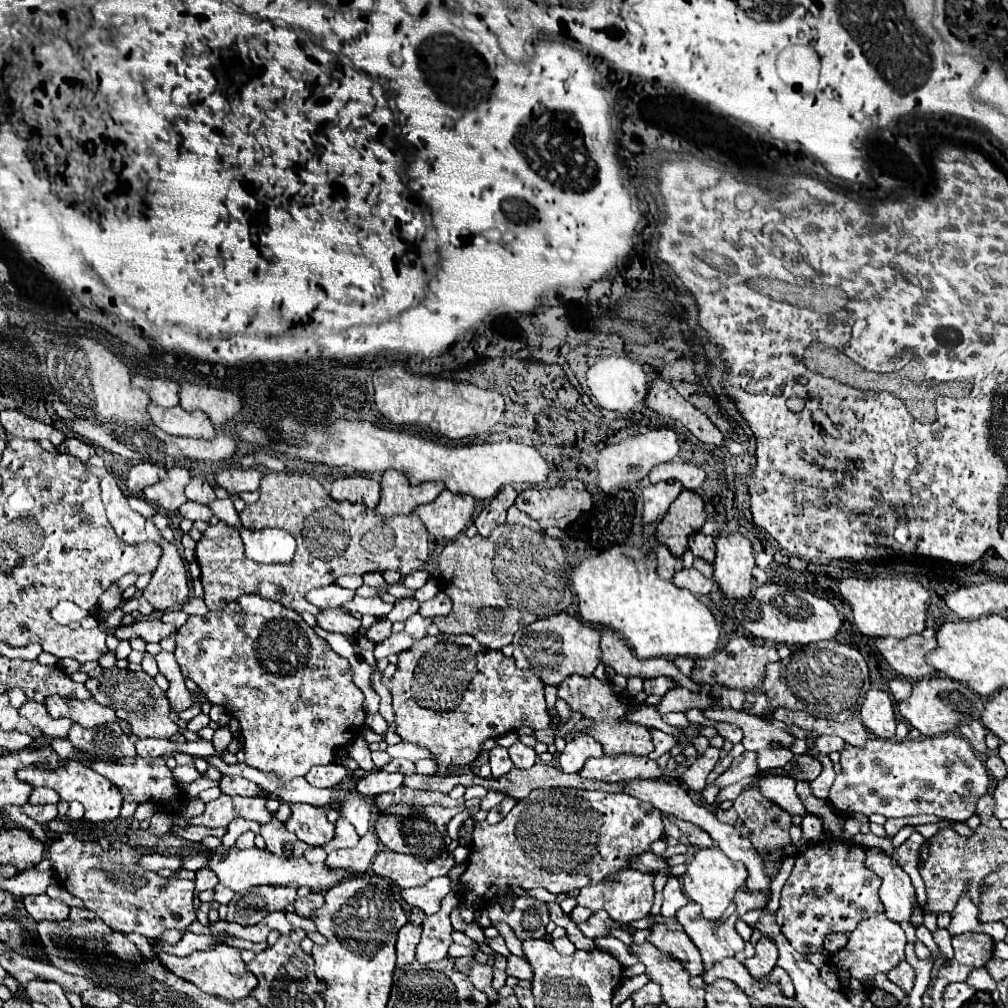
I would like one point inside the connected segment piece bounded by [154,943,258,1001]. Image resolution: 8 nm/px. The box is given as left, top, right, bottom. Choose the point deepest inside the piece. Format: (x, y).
(220, 971)

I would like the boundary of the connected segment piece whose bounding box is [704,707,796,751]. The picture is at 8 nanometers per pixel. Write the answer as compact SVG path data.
M712 707L706 709L704 717L712 719L712 721L726 721L726 723L734 723L744 731L744 739L742 745L746 747L746 751L760 751L760 749L768 749L772 741L780 741L784 747L790 747L794 743L794 735L784 733L782 729L770 725L766 719L758 719L754 715L748 715L744 711L734 711L734 709L720 709L720 707Z

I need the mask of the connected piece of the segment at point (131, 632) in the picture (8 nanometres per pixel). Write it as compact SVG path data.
M148 617L148 619L138 619L130 625L120 625L114 631L116 639L132 639L132 637L140 637L144 641L160 641L164 637L168 637L170 633L174 633L176 629L172 625L162 623L158 617Z

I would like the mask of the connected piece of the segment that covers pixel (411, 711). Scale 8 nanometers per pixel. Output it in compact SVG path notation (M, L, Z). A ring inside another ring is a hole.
M426 635L410 651L398 655L394 677L384 681L392 693L396 733L402 741L410 741L430 749L438 763L438 775L462 773L468 763L472 763L480 745L486 739L502 737L520 727L546 729L550 725L550 715L544 701L544 683L534 675L534 671L518 669L512 657L504 657L502 651L482 647L472 635L464 635L464 645L454 643L450 637Z

